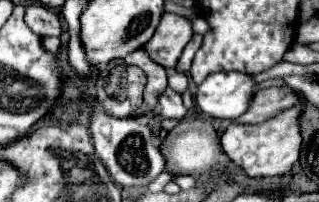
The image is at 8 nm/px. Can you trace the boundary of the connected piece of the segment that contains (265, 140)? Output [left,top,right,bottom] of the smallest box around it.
[220,105,302,177]

